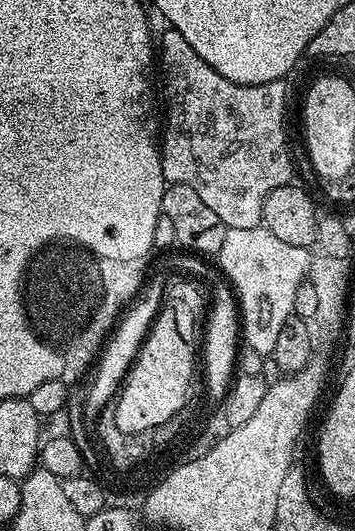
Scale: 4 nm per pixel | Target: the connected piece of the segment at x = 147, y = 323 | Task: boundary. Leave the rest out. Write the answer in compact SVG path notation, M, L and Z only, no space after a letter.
M155 266L144 281L138 296L120 317L112 336L104 343L104 347L100 353L97 376L90 381L89 386L91 388L83 404L83 424L89 430L96 427L100 413L110 405L110 402L118 393L132 363L135 362L135 358L139 354L139 349L143 346L151 325L155 322L155 318L159 314L168 282L169 273L161 272L160 268Z

